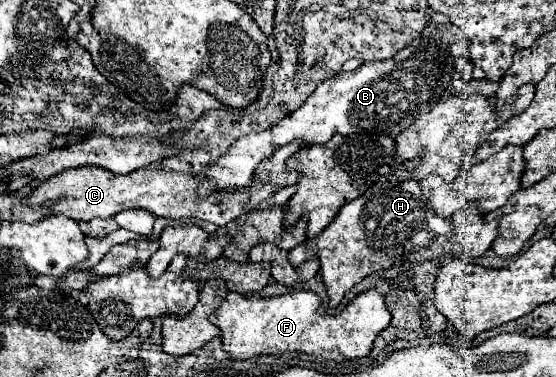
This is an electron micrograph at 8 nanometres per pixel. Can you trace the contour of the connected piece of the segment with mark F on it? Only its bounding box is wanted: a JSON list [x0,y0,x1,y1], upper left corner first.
[212,289,392,361]

